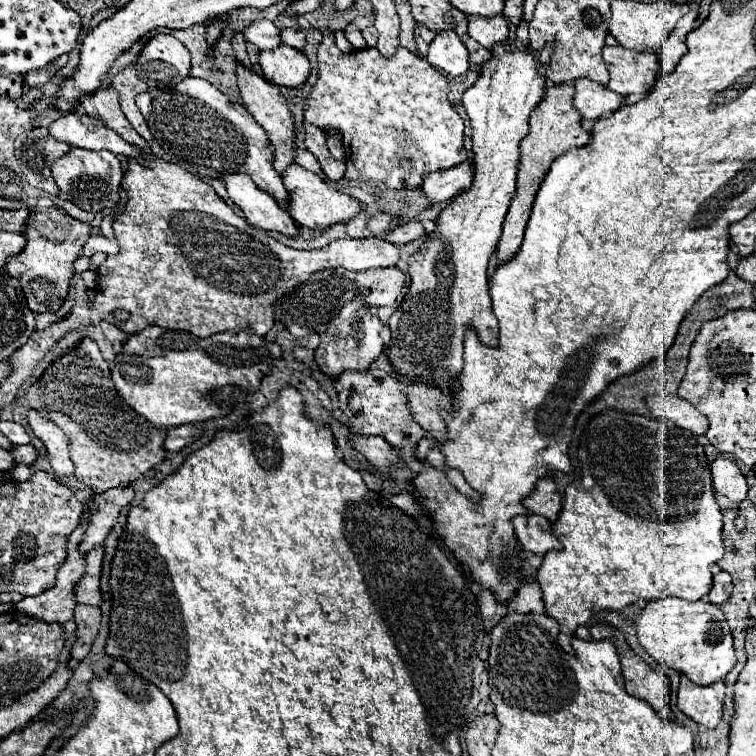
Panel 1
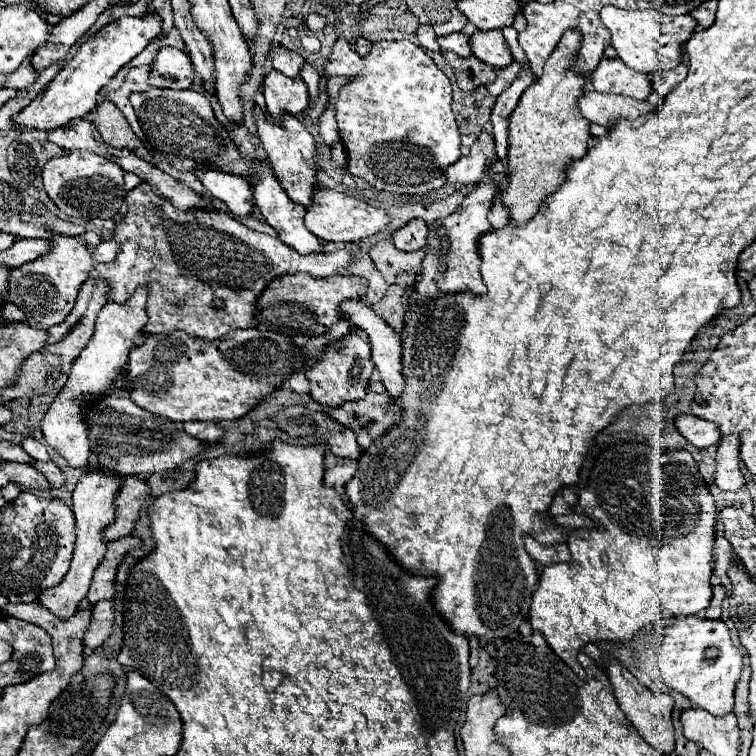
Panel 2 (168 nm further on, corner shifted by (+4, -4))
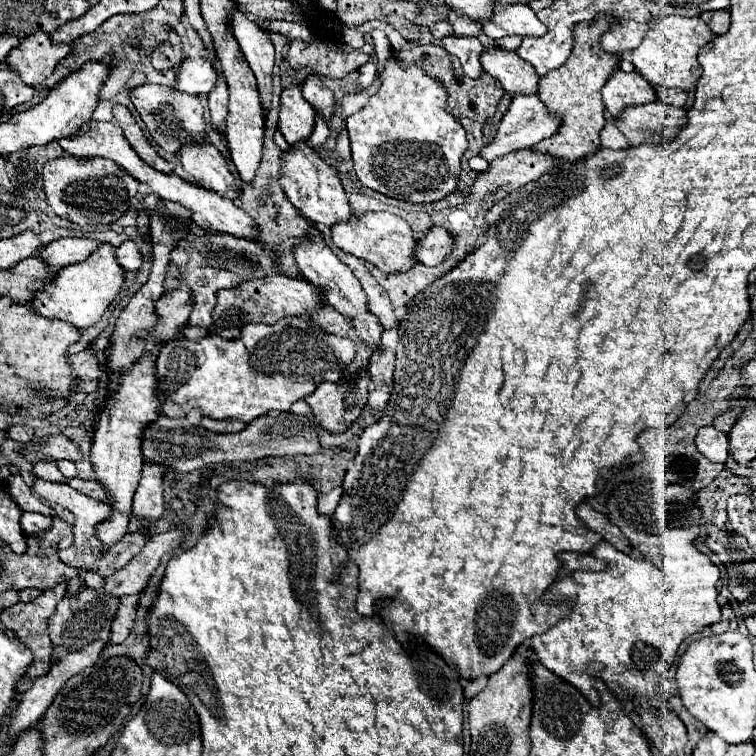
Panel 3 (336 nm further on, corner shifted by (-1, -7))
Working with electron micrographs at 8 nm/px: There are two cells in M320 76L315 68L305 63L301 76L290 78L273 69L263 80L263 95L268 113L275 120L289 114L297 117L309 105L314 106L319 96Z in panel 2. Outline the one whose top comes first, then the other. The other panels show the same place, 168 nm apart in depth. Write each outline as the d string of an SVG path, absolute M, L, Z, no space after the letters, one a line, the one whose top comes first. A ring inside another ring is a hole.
M305 63L303 69L301 70L302 81L306 83L308 95L309 95L309 105L314 106L318 100L319 96L319 81L320 76L315 68L309 63Z
M273 69L263 80L263 95L268 113L275 120L289 114L297 117L309 107L309 95L302 78L290 78Z

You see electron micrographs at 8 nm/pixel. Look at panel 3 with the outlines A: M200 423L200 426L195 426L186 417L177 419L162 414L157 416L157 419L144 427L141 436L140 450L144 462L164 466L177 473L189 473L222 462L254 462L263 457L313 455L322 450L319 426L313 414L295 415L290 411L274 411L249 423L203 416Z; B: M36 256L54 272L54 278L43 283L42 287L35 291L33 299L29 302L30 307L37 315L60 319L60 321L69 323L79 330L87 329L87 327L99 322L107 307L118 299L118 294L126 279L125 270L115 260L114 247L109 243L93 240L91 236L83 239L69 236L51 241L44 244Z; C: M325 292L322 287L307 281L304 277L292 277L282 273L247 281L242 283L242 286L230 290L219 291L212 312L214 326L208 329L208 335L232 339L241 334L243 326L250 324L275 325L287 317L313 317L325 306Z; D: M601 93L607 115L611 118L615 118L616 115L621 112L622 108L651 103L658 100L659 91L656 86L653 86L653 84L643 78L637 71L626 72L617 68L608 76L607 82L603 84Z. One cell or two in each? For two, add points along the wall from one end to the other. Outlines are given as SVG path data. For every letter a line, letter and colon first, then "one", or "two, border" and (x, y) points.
A: two, border (246, 423), (241, 430), (230, 433), (213, 432), (200, 426)
B: two, border (100, 244), (84, 259), (66, 264), (54, 272)
C: one
D: one

